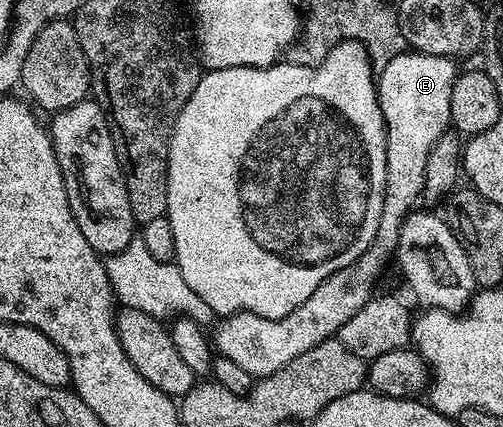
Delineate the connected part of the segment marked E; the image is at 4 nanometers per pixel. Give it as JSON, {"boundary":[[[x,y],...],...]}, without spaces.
{"boundary":[[[406,51],[395,55],[386,65],[380,66],[379,72],[375,77],[377,87],[377,98],[381,114],[385,120],[385,142],[387,143],[387,183],[385,184],[385,194],[383,195],[383,211],[379,219],[377,234],[373,244],[369,246],[359,260],[348,269],[342,269],[341,272],[333,274],[327,278],[321,286],[291,315],[280,317],[279,319],[267,319],[254,313],[231,313],[224,318],[221,326],[216,326],[217,334],[212,334],[211,341],[215,346],[216,352],[220,356],[239,363],[243,371],[247,371],[254,379],[260,379],[279,371],[279,367],[287,367],[291,359],[299,359],[303,351],[311,351],[319,343],[336,338],[338,331],[374,296],[375,289],[373,284],[377,281],[377,276],[381,273],[381,268],[385,265],[385,260],[390,260],[391,254],[397,248],[400,227],[409,213],[414,211],[417,197],[419,198],[425,192],[425,176],[427,175],[427,155],[431,147],[435,147],[435,139],[443,135],[450,128],[451,122],[451,87],[455,83],[459,72],[458,62],[451,57],[440,57],[439,55],[427,55],[416,51]]]}

